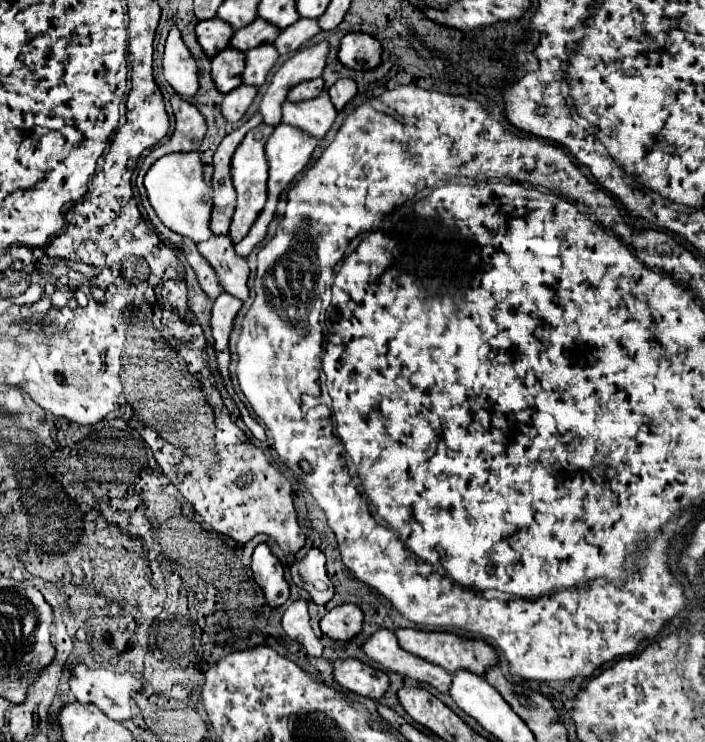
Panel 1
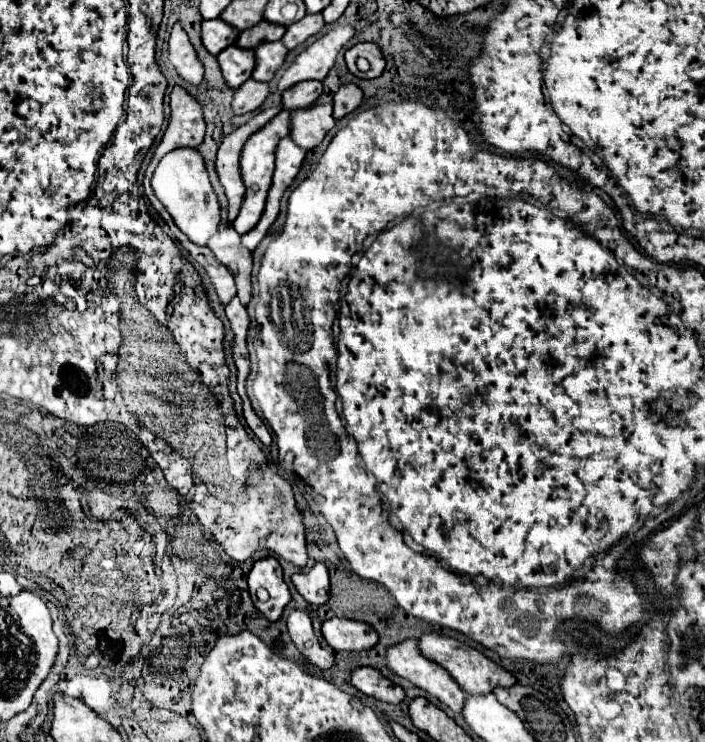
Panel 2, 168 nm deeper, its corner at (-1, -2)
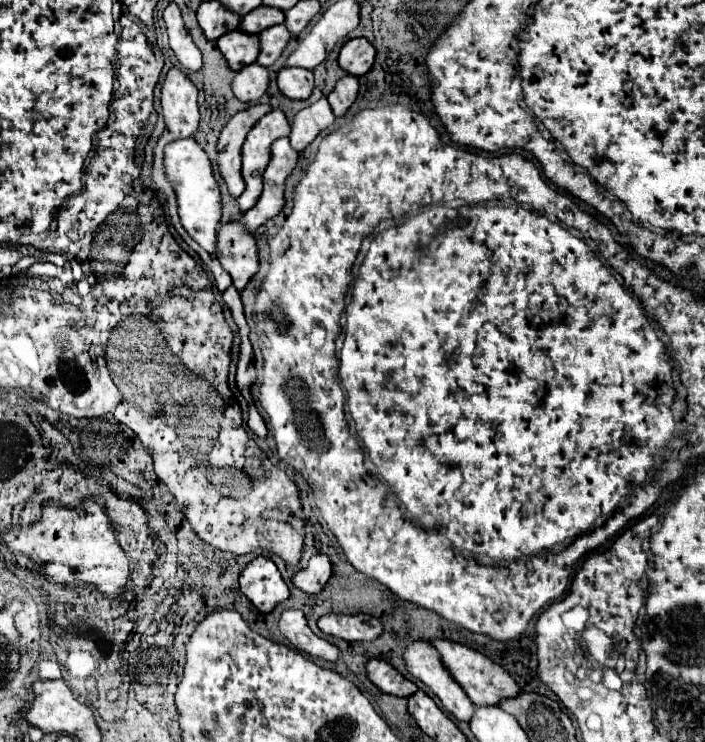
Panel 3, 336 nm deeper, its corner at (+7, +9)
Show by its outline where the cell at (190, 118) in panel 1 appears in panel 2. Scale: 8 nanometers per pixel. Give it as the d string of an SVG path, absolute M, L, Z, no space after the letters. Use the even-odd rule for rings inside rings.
M175 85L171 91L169 127L149 163L147 183L155 165L165 153L179 149L179 147L199 147L203 143L203 137L205 137L205 119L203 119L201 105L183 87Z

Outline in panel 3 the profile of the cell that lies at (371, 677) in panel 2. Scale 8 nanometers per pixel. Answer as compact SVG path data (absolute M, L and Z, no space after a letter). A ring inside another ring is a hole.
M371 658L367 662L367 676L385 694L409 698L411 694L417 692L417 686L411 680L403 678L389 662L379 658Z

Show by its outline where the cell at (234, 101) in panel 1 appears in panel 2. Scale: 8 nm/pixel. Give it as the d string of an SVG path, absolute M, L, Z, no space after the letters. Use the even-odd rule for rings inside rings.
M249 79L233 95L233 103L231 103L233 115L245 115L245 113L259 109L267 95L269 95L267 83L259 83L259 81Z

